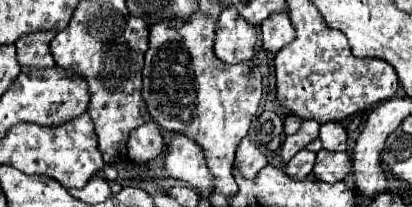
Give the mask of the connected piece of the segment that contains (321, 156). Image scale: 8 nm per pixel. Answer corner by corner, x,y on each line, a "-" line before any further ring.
320,150
316,154
316,164
314,164
314,176
320,182
340,182
352,172
352,162
346,152
328,152

